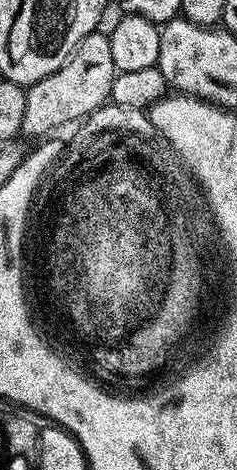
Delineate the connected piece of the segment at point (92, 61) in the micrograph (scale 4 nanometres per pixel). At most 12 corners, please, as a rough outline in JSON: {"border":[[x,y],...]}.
{"border":[[95,30],[26,88],[21,135],[46,136],[110,100],[110,37]]}

